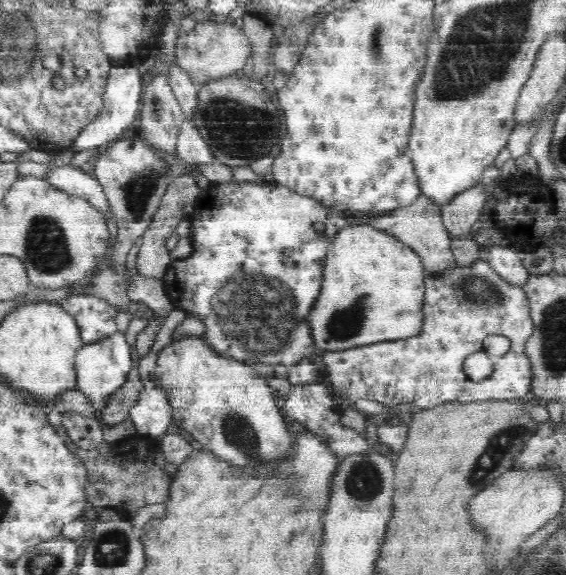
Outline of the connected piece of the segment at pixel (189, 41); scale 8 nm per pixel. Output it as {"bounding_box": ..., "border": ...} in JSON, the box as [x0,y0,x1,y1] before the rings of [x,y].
{"bounding_box":[173,19,251,86],"border":[[[199,19],[192,31],[186,33],[183,38],[177,39],[175,46],[176,57],[173,64],[176,65],[176,69],[182,71],[190,81],[199,86],[238,73],[251,51],[249,39],[244,35],[243,30],[228,23],[211,21],[202,23]]]}

